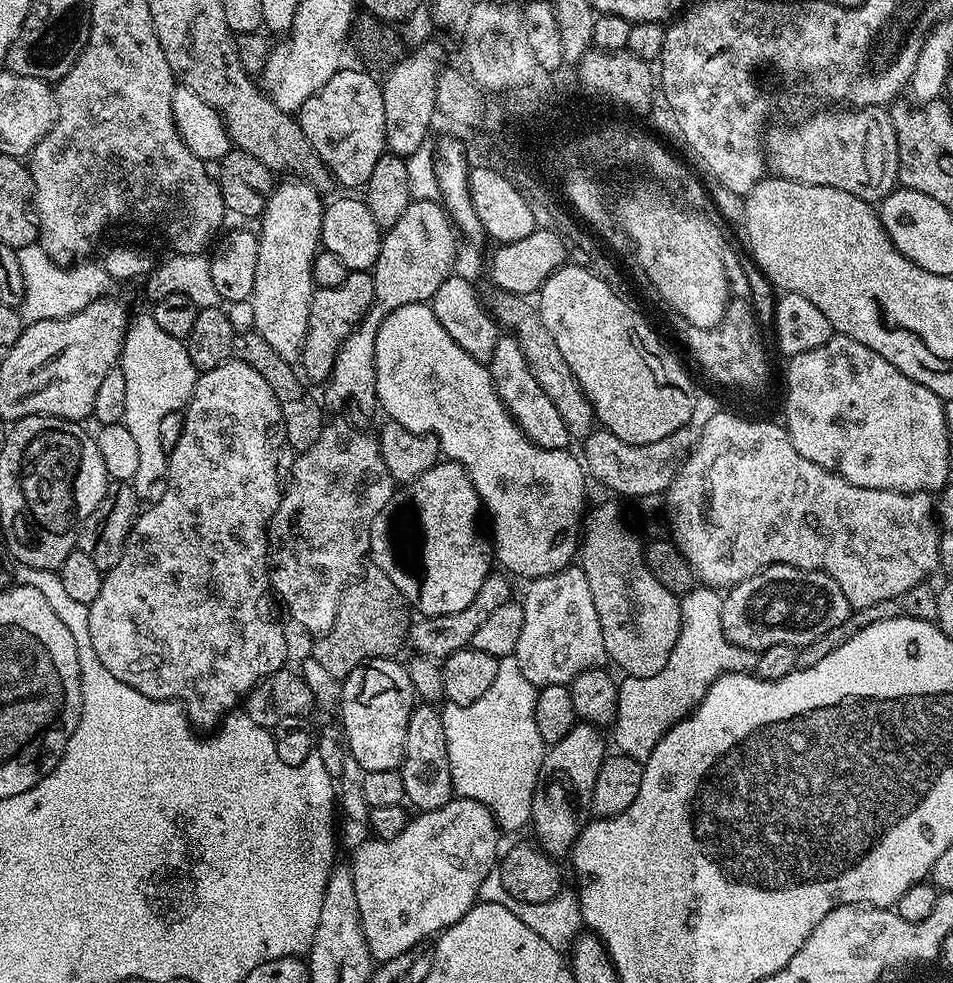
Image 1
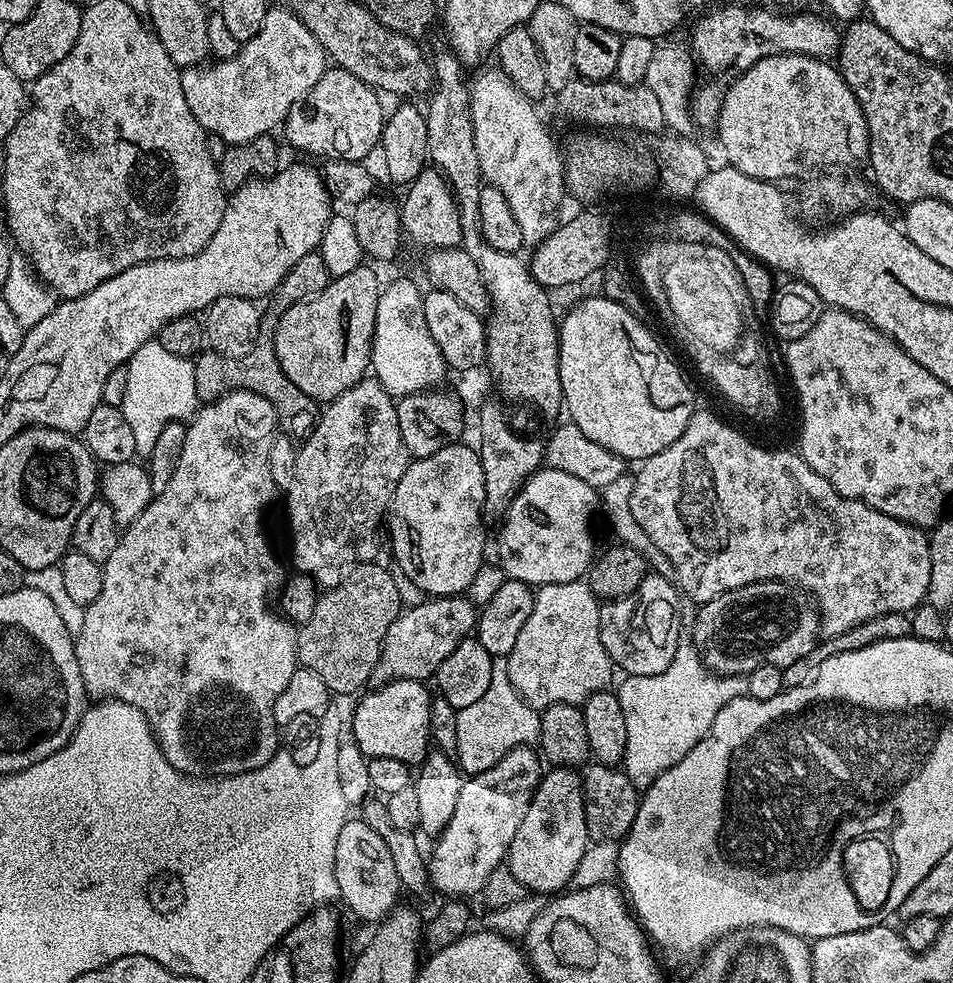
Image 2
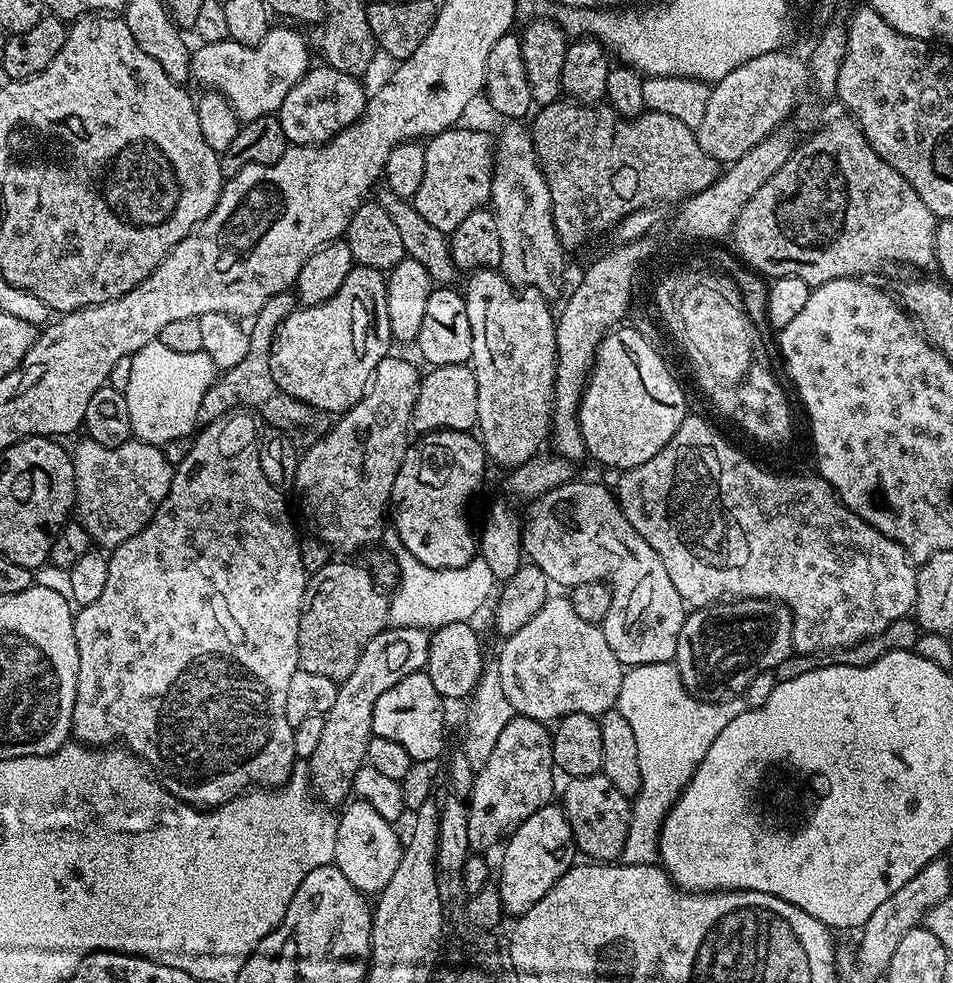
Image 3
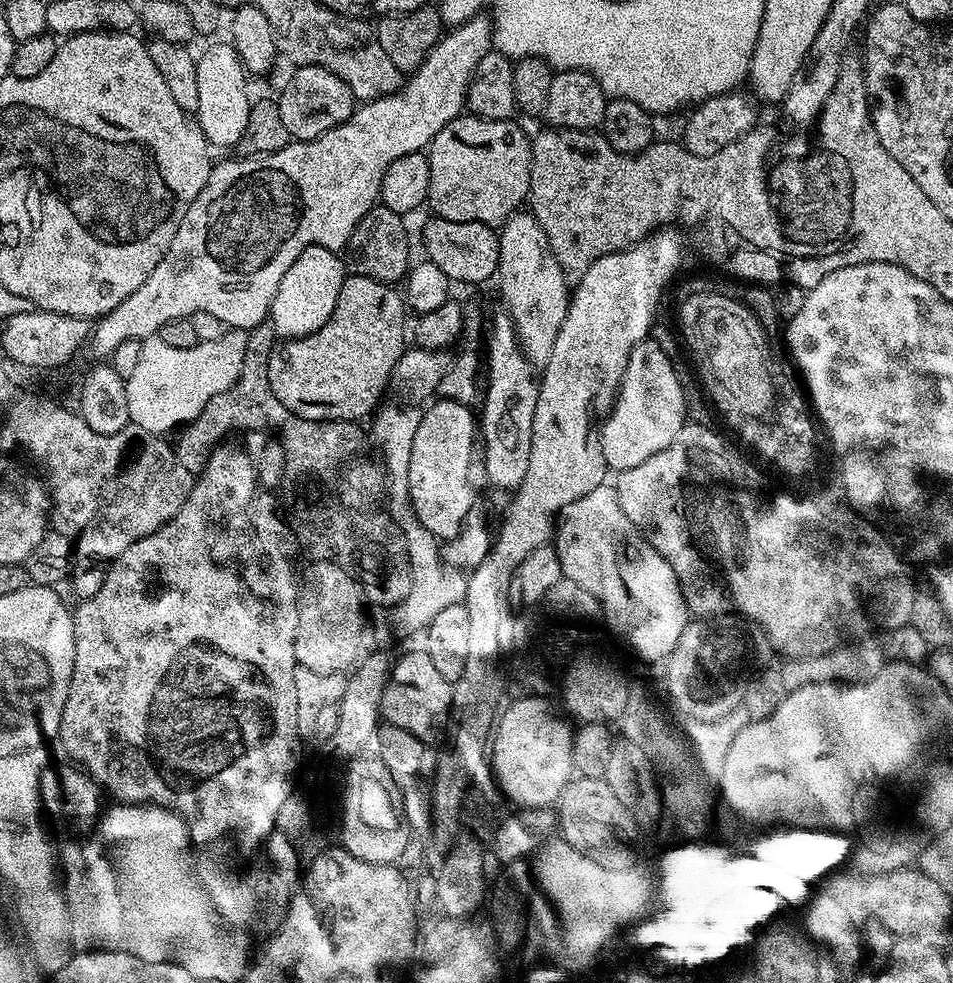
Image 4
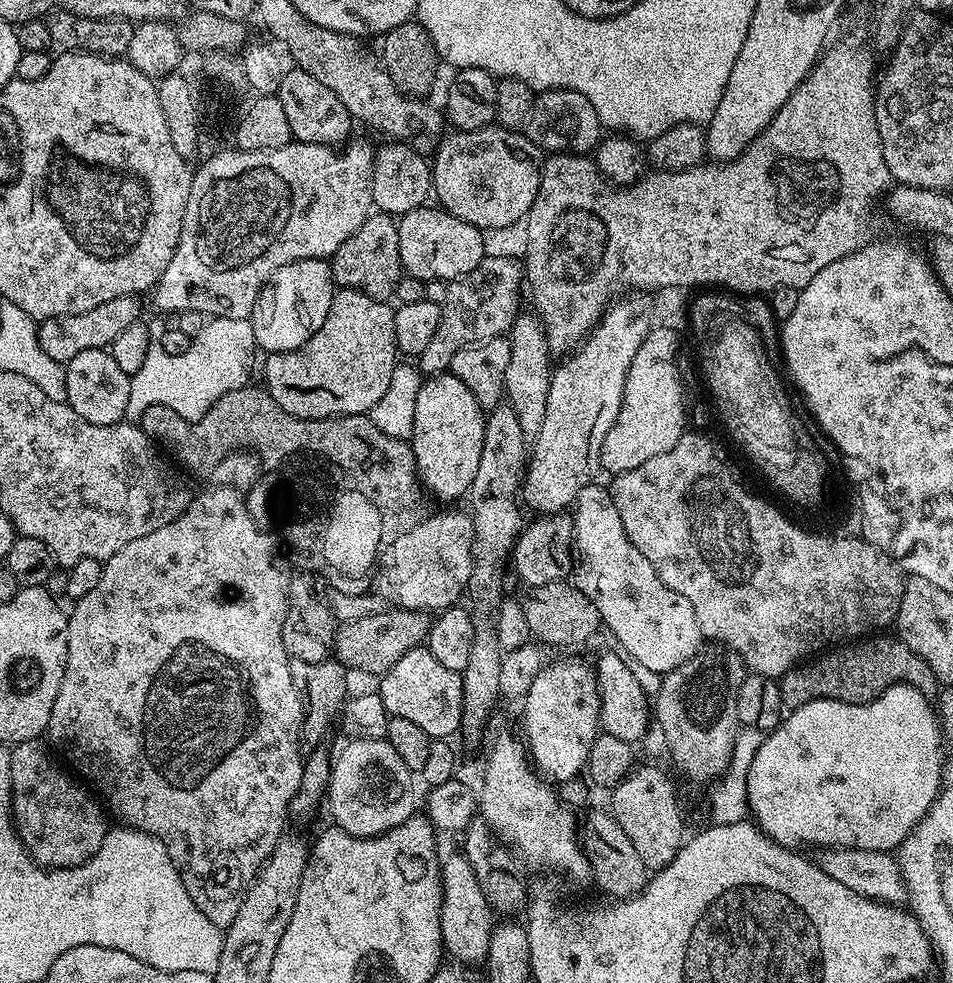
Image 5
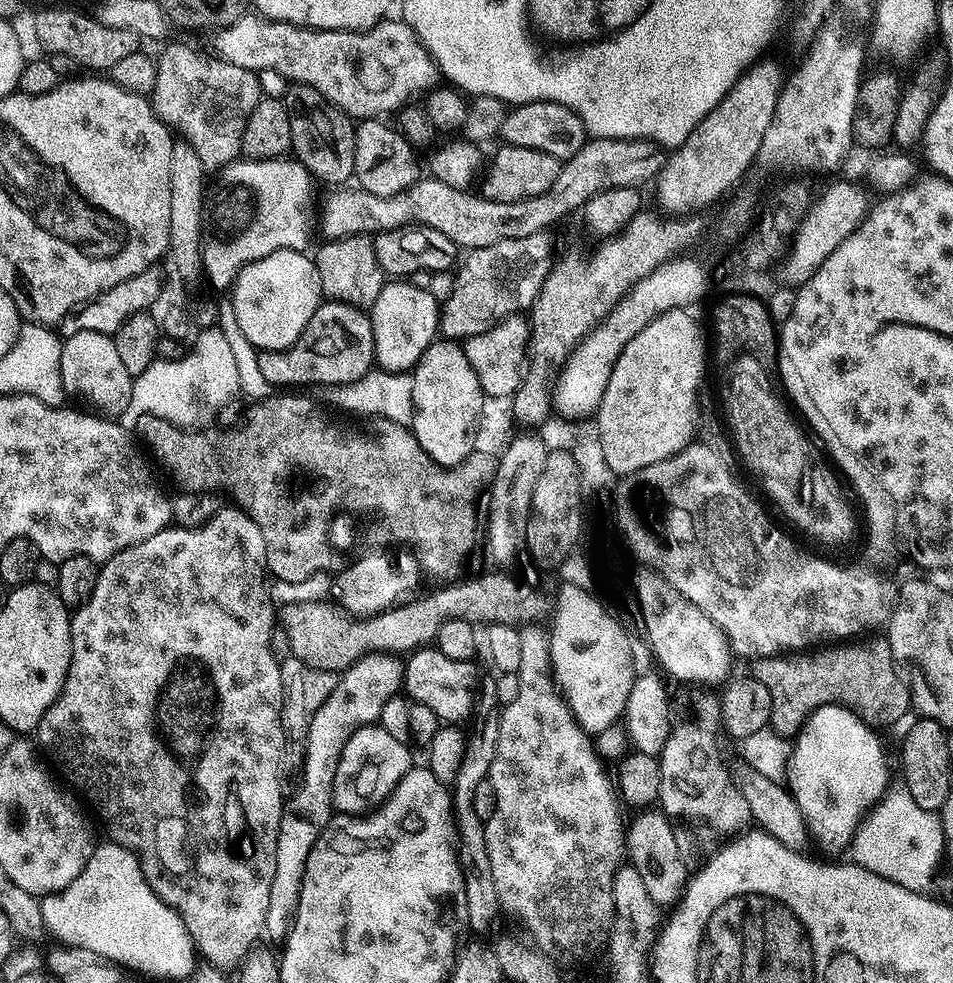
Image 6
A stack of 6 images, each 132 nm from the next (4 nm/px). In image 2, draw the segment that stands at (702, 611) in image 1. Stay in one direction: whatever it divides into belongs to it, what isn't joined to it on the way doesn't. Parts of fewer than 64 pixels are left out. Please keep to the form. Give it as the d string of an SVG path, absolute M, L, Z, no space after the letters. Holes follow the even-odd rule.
M682 642L677 646L674 662L670 662L670 666L662 670L662 674L625 675L623 679L620 688L618 687L622 714L626 714L626 746L624 747L622 770L638 790L649 788L666 769L684 758L710 730L722 706L726 706L734 698L748 695L747 676L717 676L700 660L696 647L691 642Z

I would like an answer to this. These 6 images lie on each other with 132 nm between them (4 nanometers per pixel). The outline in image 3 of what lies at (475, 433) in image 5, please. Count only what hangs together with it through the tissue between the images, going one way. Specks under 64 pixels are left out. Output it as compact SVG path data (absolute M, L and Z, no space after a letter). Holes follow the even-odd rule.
M441 428L439 430L433 430L427 434L419 437L420 441L413 443L409 447L408 452L402 458L402 462L398 466L398 474L394 478L394 486L392 487L392 499L390 501L391 507L396 508L396 519L394 519L394 525L397 528L398 534L401 535L401 540L405 544L406 550L410 554L414 554L414 558L418 558L418 561L424 563L428 567L432 568L454 568L466 566L471 562L472 558L477 555L478 552L478 540L474 535L474 528L468 525L468 516L464 513L464 507L468 504L468 499L475 494L480 488L480 483L484 480L484 464L486 465L486 457L484 455L484 446L480 443L479 439L472 432L455 432L449 428Z

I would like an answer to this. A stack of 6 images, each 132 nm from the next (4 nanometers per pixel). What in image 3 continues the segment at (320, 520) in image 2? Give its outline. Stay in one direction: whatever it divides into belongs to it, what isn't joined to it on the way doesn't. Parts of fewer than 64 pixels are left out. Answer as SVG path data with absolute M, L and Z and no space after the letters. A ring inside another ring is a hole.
M395 354L384 356L374 370L372 383L368 385L364 397L333 423L322 440L308 445L312 452L306 447L303 449L296 467L295 489L305 492L306 506L309 507L313 520L316 520L316 525L319 525L320 532L328 540L337 543L340 550L350 547L360 550L363 549L363 544L376 544L381 539L381 532L386 525L384 511L389 511L390 508L394 478L410 447L408 432L410 433L412 411L421 381L422 372L410 361Z

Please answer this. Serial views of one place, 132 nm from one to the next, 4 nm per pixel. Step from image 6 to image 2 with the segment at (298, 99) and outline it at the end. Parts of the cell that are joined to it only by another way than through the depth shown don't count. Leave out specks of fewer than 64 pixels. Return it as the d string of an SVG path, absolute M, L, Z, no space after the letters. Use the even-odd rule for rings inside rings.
M329 67L304 97L290 106L282 133L298 151L325 156L328 162L367 161L367 156L377 151L386 119L386 108L379 99L375 88L354 78L345 68Z

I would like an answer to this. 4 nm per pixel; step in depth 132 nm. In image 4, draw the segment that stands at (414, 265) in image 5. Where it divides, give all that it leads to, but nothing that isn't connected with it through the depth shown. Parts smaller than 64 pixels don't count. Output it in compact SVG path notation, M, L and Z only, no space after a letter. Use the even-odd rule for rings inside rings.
M439 218L424 228L423 255L442 274L448 276L449 281L461 280L464 284L480 284L497 275L500 266L500 238L497 229L491 224L482 222L450 222Z

